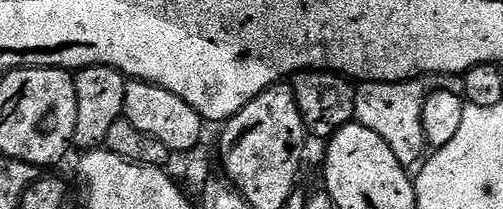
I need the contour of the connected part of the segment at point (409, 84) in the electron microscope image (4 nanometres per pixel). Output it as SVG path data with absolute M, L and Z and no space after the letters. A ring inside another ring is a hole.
M420 79L394 83L365 80L356 87L355 120L378 133L393 150L399 163L405 167L411 167L412 164L415 166L423 158L427 148L421 119L428 89L423 83L425 82Z

